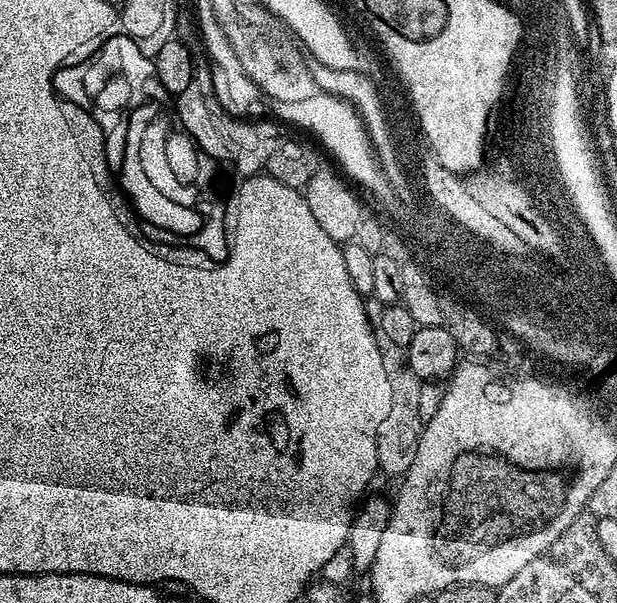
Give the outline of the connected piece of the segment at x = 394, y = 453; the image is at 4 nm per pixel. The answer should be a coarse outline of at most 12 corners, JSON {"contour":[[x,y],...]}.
{"contour":[[377,334],[392,408],[376,435],[378,468],[402,477],[424,426],[424,385],[406,348]]}

